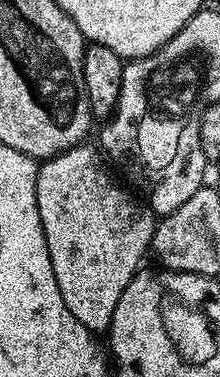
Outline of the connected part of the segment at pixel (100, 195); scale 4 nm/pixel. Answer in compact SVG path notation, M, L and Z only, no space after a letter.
M79 144L68 148L64 152L45 159L39 165L38 175L36 176L36 208L40 212L40 224L44 224L44 240L48 240L48 256L52 256L52 272L56 272L56 284L60 288L60 296L64 296L64 304L68 304L68 312L72 312L72 316L76 316L76 320L80 320L80 324L84 324L84 328L88 328L91 332L99 332L98 330L106 332L110 329L112 312L116 312L116 304L120 304L120 296L124 296L124 288L128 288L128 284L143 265L142 257L148 254L148 251L151 249L154 240L156 216L152 213L149 206L139 201L121 181L118 183L106 171L107 163L104 161L99 147L97 145L86 145Z

